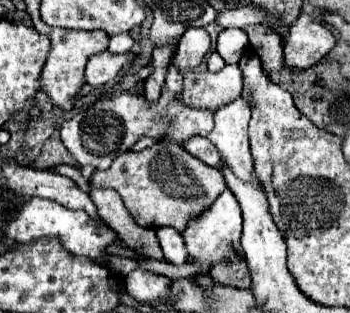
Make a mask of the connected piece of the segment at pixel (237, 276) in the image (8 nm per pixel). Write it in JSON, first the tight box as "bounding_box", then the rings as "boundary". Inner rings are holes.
{"bounding_box":[210,261,250,287],"boundary":[[[220,261],[210,269],[212,279],[230,287],[250,287],[250,273],[246,261]]]}

